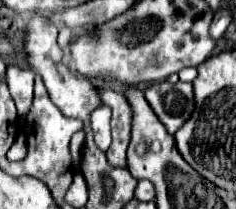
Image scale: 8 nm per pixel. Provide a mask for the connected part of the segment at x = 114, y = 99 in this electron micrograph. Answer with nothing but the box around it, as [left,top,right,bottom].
[99,90,131,166]

